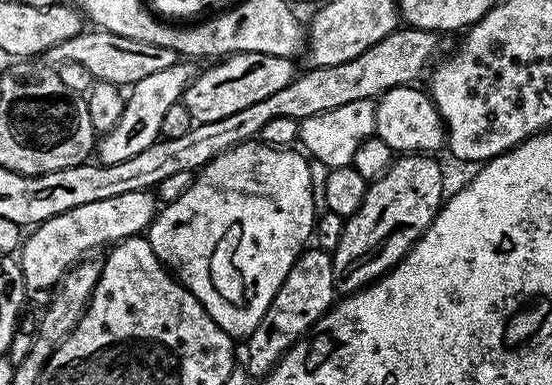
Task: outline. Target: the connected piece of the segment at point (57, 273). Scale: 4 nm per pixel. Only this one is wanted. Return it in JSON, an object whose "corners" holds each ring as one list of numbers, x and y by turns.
{"corners":[[142,190,141,192,125,192,125,196,109,196,109,200,93,200,93,204,81,204,81,208,61,212,61,216,53,216,49,220,39,223,28,233,31,234,28,238,26,235,22,239,17,251,17,261,21,268,24,291,28,295,43,293,46,295,48,291,63,281,63,277,71,271,72,266,82,262,92,252,99,252,95,250,101,249,100,251,102,251,104,248,114,246,116,242,142,235,155,219,156,213,156,195,150,190]]}

